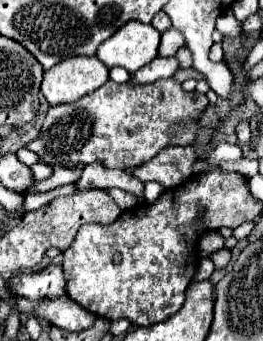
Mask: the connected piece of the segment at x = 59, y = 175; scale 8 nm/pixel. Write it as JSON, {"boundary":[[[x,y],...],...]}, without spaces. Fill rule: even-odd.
{"boundary":[[[76,166],[76,168],[54,168],[54,174],[44,180],[44,182],[36,182],[30,190],[26,192],[46,192],[46,190],[52,190],[56,186],[62,186],[62,184],[70,184],[70,182],[76,182],[80,176],[82,176],[82,168],[84,166]]]}

